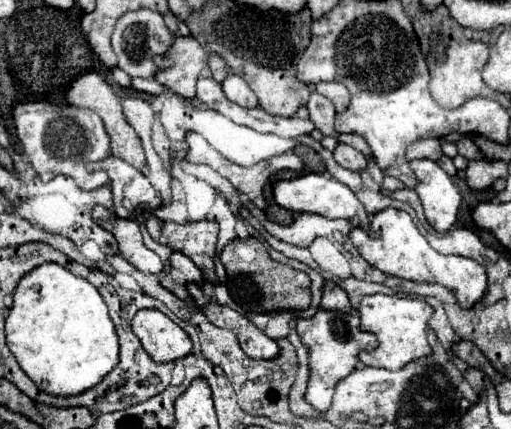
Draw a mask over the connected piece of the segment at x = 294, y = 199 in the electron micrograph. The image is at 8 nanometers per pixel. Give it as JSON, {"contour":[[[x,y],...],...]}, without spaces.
{"contour":[[[308,173],[296,179],[282,179],[274,183],[274,199],[278,205],[290,211],[304,211],[304,213],[316,213],[328,219],[352,219],[354,225],[368,227],[368,215],[364,211],[364,205],[356,199],[354,191],[348,189],[348,185],[332,179],[330,175],[318,175],[318,173]]]}

